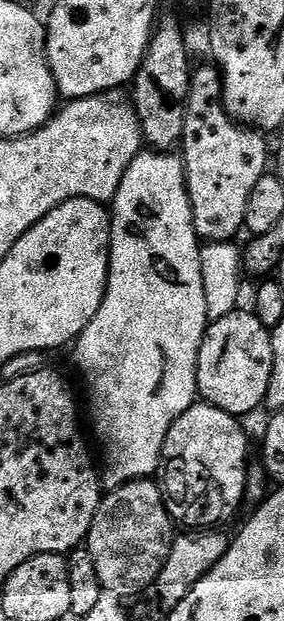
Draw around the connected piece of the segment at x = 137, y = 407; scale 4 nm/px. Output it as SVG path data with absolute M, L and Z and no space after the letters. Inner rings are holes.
M143 151L128 163L124 171L124 179L120 179L120 187L116 191L110 209L110 278L106 280L106 297L100 303L100 311L88 323L88 327L73 342L74 365L82 372L82 381L86 384L86 393L90 396L90 421L94 424L94 433L102 444L100 453L100 476L107 490L120 487L129 481L145 481L159 472L162 464L164 443L168 439L168 431L199 400L198 395L198 356L206 327L211 322L208 315L208 299L204 299L204 275L202 274L202 245L198 232L194 229L192 203L186 190L186 166L181 156L174 151Z

